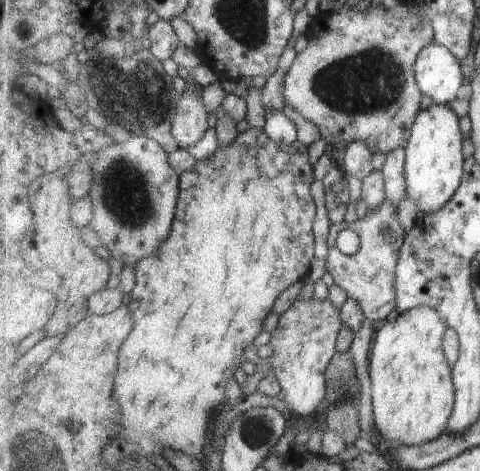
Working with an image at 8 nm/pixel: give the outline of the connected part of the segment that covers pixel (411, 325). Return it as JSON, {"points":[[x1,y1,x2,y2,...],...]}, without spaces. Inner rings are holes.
{"points":[[419,306,411,312,400,314,395,321,387,323,377,332,369,352,372,400,375,424,387,441,419,446,433,442,448,432,457,392,454,368,449,364,445,352,445,332,449,328,451,326,439,310,431,306]]}

